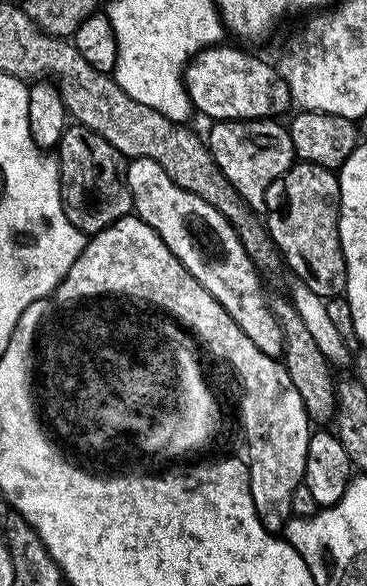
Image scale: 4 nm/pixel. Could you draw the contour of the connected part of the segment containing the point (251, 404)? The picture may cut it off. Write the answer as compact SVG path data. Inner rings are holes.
M134 213L117 219L103 231L97 231L87 238L86 248L82 250L80 257L76 257L76 261L72 261L72 269L64 273L60 285L54 290L53 298L62 303L70 303L66 305L78 305L99 297L114 297L110 295L127 295L130 298L127 300L143 299L144 302L151 303L154 306L151 308L181 323L205 350L207 347L212 354L219 355L234 370L243 391L242 427L246 430L246 443L250 446L248 466L252 505L256 505L256 513L264 529L281 532L292 518L292 493L296 493L296 489L304 483L304 465L312 434L311 417L304 409L304 401L300 393L296 393L296 385L292 385L292 377L288 377L285 366L278 359L268 357L268 353L260 353L260 349L252 345L252 340L244 334L244 329L240 329L240 325L232 321L228 309L224 309L224 305L220 305L220 301L216 301L216 297L212 297L212 293L208 293L208 289L204 289L204 285L200 285L200 281L196 281L196 277L188 273L188 269L174 256L172 249L168 249L160 236Z

